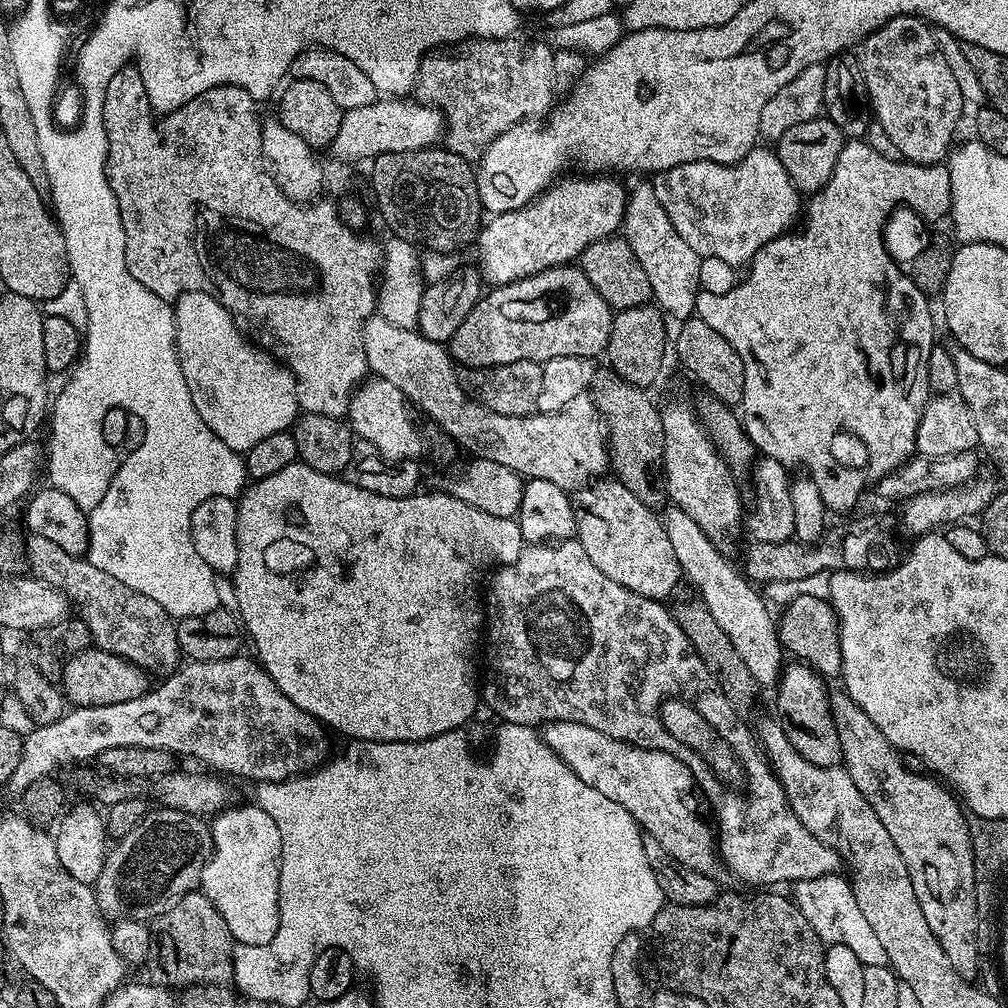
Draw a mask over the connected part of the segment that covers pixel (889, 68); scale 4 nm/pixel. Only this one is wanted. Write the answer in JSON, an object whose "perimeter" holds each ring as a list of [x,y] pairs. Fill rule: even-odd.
{"perimeter":[[[895,16],[860,41],[858,59],[875,123],[880,124],[886,134],[890,134],[894,146],[902,150],[908,163],[941,163],[953,147],[952,135],[960,124],[960,115],[963,114],[964,108],[966,109],[966,102],[962,98],[962,90],[958,90],[954,73],[950,66],[946,66],[946,58],[942,58],[942,50],[938,50],[938,42],[934,42],[932,28],[919,16]]]}

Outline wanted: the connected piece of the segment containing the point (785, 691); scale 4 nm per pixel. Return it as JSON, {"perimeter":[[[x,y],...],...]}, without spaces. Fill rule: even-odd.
{"perimeter":[[[803,662],[785,663],[782,675],[775,685],[776,712],[786,738],[790,738],[790,746],[806,758],[806,762],[814,762],[814,766],[837,767],[841,763],[842,746],[838,742],[838,726],[834,726],[834,714],[830,710],[830,688],[827,688],[825,677],[816,669]]]}

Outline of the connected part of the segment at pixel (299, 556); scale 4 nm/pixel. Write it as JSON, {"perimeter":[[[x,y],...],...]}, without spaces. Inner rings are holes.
{"perimeter":[[[297,462],[286,466],[282,470],[278,470],[274,474],[270,474],[270,478],[262,478],[255,482],[249,483],[245,487],[242,495],[239,497],[236,506],[236,541],[238,542],[238,562],[236,563],[236,571],[231,577],[232,588],[236,591],[235,611],[238,613],[239,619],[242,621],[243,631],[252,639],[252,644],[256,647],[255,655],[258,657],[259,663],[264,665],[264,669],[270,674],[270,678],[274,678],[274,682],[278,686],[278,690],[282,690],[282,694],[286,694],[286,698],[290,698],[290,702],[294,702],[294,706],[298,706],[298,710],[306,710],[306,714],[310,714],[314,719],[320,721],[325,729],[331,730],[333,733],[341,732],[342,735],[348,736],[349,741],[354,740],[428,740],[432,736],[438,734],[446,734],[455,728],[464,728],[467,720],[476,712],[476,700],[478,704],[478,680],[476,684],[476,647],[482,644],[482,629],[486,624],[486,612],[482,607],[482,588],[476,583],[480,579],[487,577],[489,573],[500,567],[502,564],[509,564],[518,559],[518,554],[522,554],[522,550],[526,547],[525,540],[522,536],[522,530],[519,529],[519,522],[516,518],[498,518],[494,514],[486,514],[482,510],[478,510],[474,506],[470,506],[466,502],[462,502],[458,498],[448,495],[443,490],[432,492],[429,496],[425,494],[417,494],[415,496],[407,496],[399,500],[398,498],[386,498],[378,494],[370,494],[370,490],[362,490],[357,484],[348,483],[347,479],[341,478],[336,474],[319,472],[314,470],[303,462]]]}

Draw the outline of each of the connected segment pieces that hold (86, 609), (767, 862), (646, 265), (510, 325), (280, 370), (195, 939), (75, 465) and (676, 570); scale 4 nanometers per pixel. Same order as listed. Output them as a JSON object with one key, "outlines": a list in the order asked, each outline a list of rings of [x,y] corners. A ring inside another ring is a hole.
{"outlines":[[[[29,535],[24,545],[31,575],[54,586],[73,605],[80,604],[79,619],[86,622],[95,647],[106,650],[110,654],[118,654],[118,658],[145,670],[160,668],[165,663],[163,670],[165,673],[171,674],[176,671],[182,660],[181,653],[176,651],[178,649],[176,624],[166,610],[158,607],[154,598],[146,598],[146,594],[138,594],[138,590],[130,590],[126,582],[118,582],[118,578],[110,578],[110,574],[95,568],[86,558],[66,554],[62,546],[57,546],[47,538]],[[127,608],[136,608],[136,613],[132,616],[133,621],[128,620],[125,624],[120,624],[120,619],[123,618]],[[152,616],[157,616],[164,628],[139,628],[136,625],[150,623]]],[[[762,748],[756,751],[756,756],[752,752],[737,752],[735,755],[744,770],[744,787],[746,795],[734,794],[732,790],[720,792],[714,800],[717,822],[716,838],[717,853],[719,859],[742,880],[750,884],[778,884],[786,881],[793,884],[800,880],[812,879],[820,875],[834,875],[842,868],[840,855],[830,846],[818,842],[806,826],[798,822],[798,818],[793,814],[792,808],[785,798],[785,791],[781,788],[781,782],[772,772],[768,765],[768,759]]],[[[651,183],[640,184],[628,192],[622,235],[628,241],[630,250],[634,250],[638,262],[642,262],[646,278],[650,278],[652,300],[669,317],[691,317],[696,311],[696,298],[702,291],[700,285],[702,257],[694,250],[690,250],[690,246],[686,246],[678,230],[674,230],[674,222],[670,222],[666,210],[662,210],[662,202],[658,202],[658,194]]],[[[575,263],[563,264],[485,291],[446,347],[453,361],[466,368],[567,356],[596,358],[610,342],[613,315],[614,310],[594,290],[584,271]]],[[[183,292],[174,301],[176,353],[194,406],[216,437],[246,454],[262,438],[287,432],[298,415],[296,377],[242,331],[211,292]]],[[[190,891],[151,921],[150,950],[146,957],[151,983],[173,990],[227,985],[232,980],[233,947],[230,930],[210,898],[203,891]]],[[[60,412],[60,416],[50,414],[48,418],[50,452],[46,454],[46,476],[48,472],[49,485],[68,494],[85,512],[102,502],[119,468],[117,449],[110,446],[102,433],[102,418],[107,413],[100,412],[100,416],[76,416],[76,412]]],[[[615,478],[601,479],[592,490],[588,505],[576,508],[575,534],[590,562],[594,562],[606,578],[614,578],[618,586],[626,586],[626,590],[651,600],[667,601],[672,587],[681,582],[682,571],[661,517],[634,498],[634,494]]]]}

